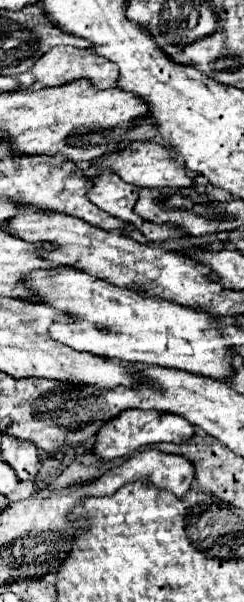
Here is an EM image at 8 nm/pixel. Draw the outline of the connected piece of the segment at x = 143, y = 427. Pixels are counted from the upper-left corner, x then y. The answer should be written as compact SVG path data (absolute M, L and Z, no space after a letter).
M127 410L121 412L117 418L109 420L95 436L95 444L93 444L93 452L101 458L101 460L113 460L113 458L121 458L131 454L133 450L137 450L139 446L145 444L155 444L155 442L187 442L193 438L193 426L177 414L169 414L169 412L159 412L159 410Z

